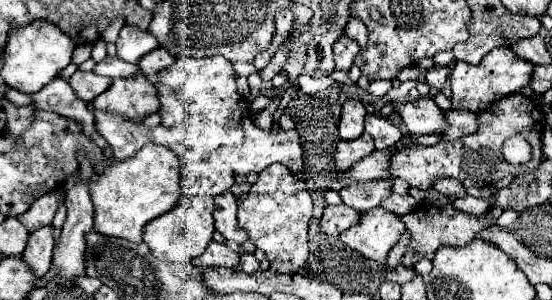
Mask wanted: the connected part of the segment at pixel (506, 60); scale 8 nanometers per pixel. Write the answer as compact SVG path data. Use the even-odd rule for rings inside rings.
M495 48L489 54L483 56L483 60L473 66L467 62L457 62L453 72L451 72L451 90L453 90L453 106L457 110L483 110L489 108L495 100L501 100L503 96L515 94L517 90L525 88L531 80L531 70L535 66L519 56L513 54L511 48Z

